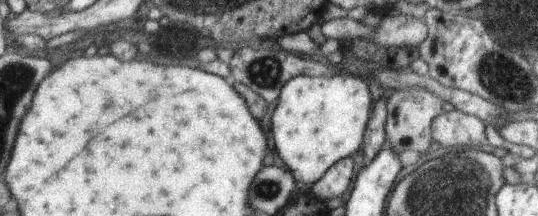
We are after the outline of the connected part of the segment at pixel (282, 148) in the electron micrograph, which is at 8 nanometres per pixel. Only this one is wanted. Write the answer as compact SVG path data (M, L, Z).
M348 72L330 77L299 75L282 86L277 100L271 118L274 147L298 185L312 186L337 161L363 145L373 101L363 77Z

